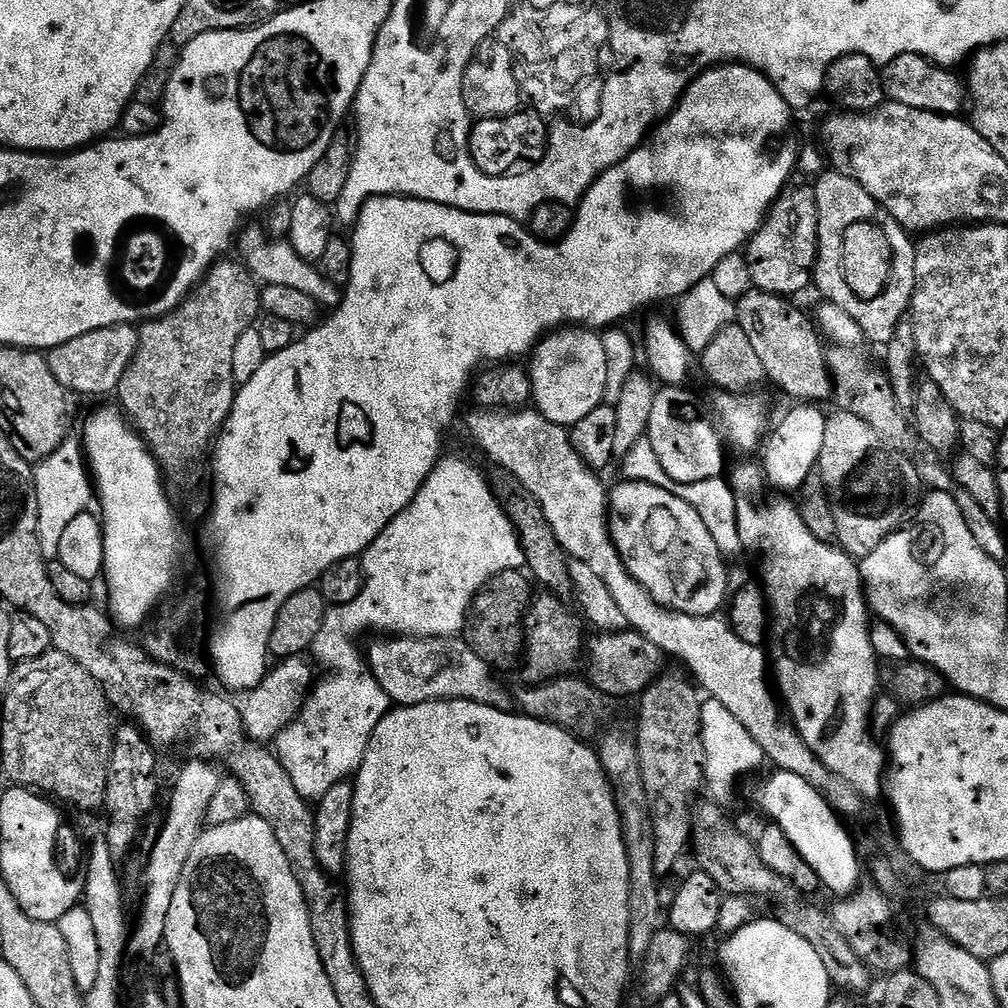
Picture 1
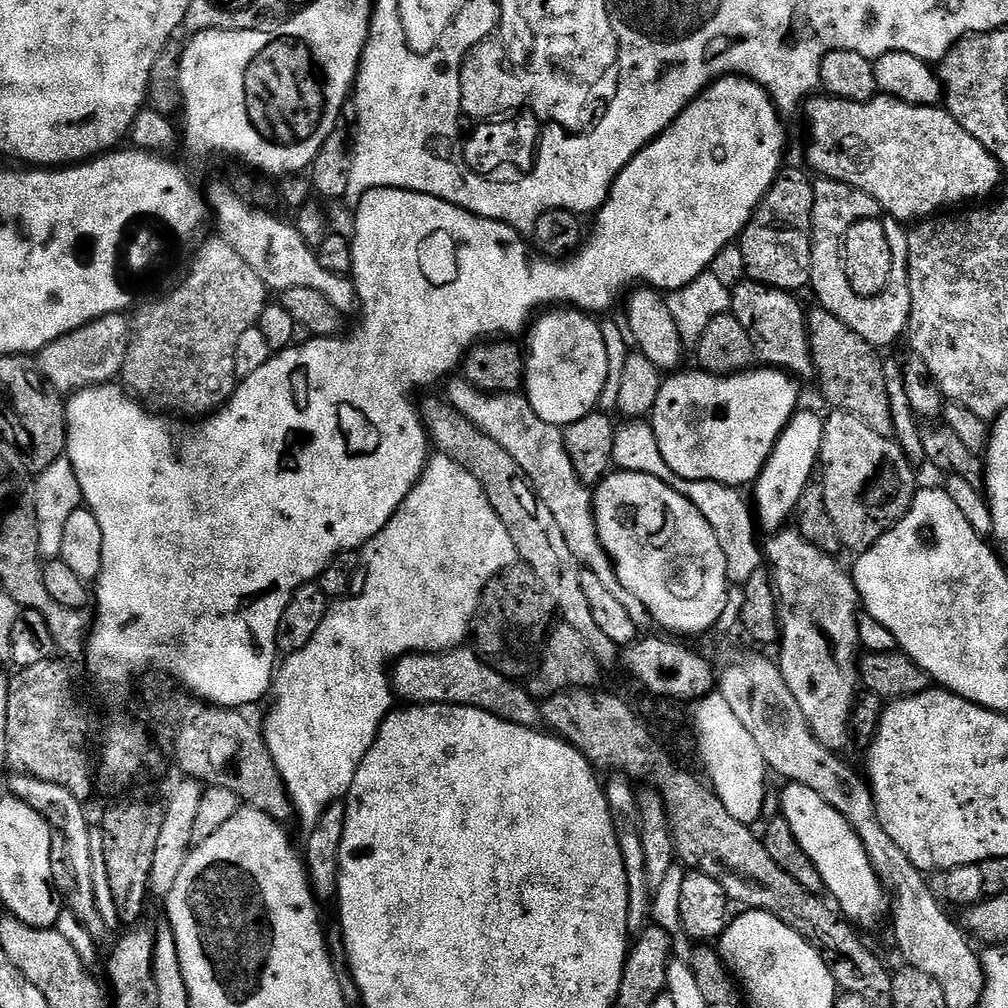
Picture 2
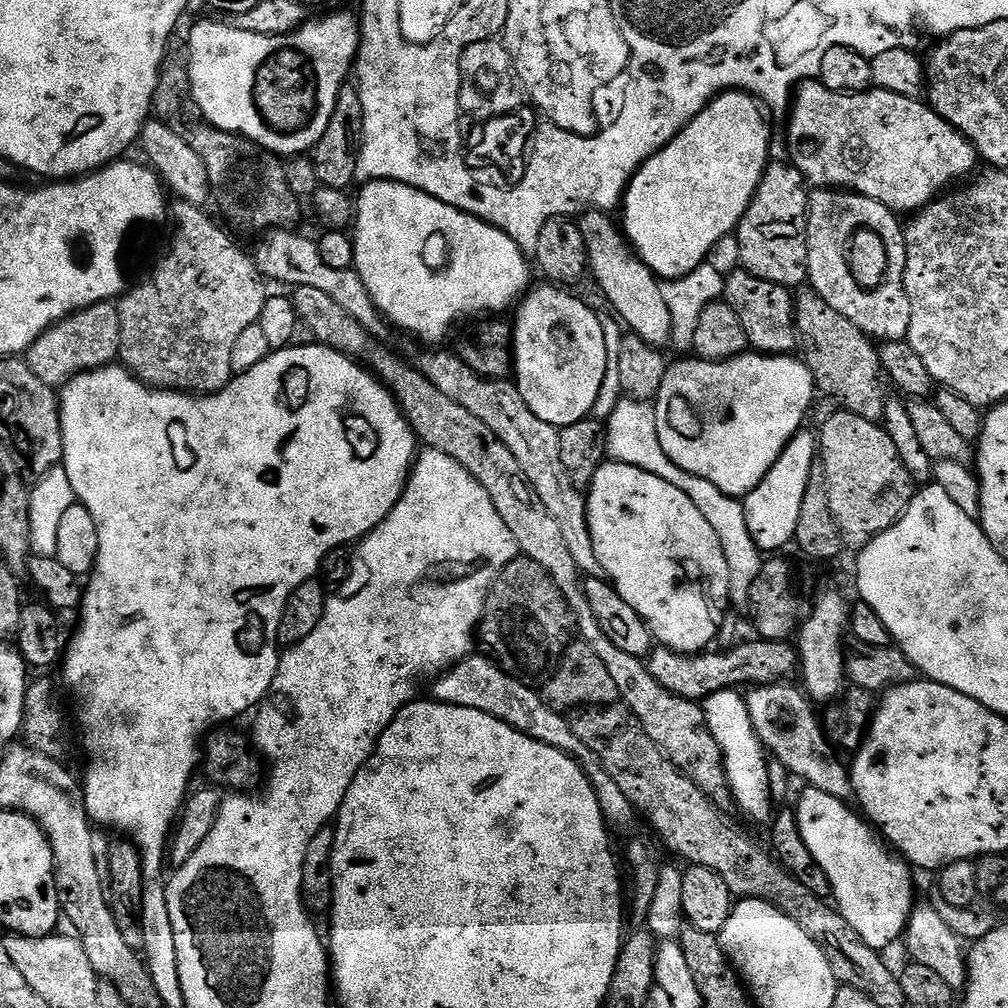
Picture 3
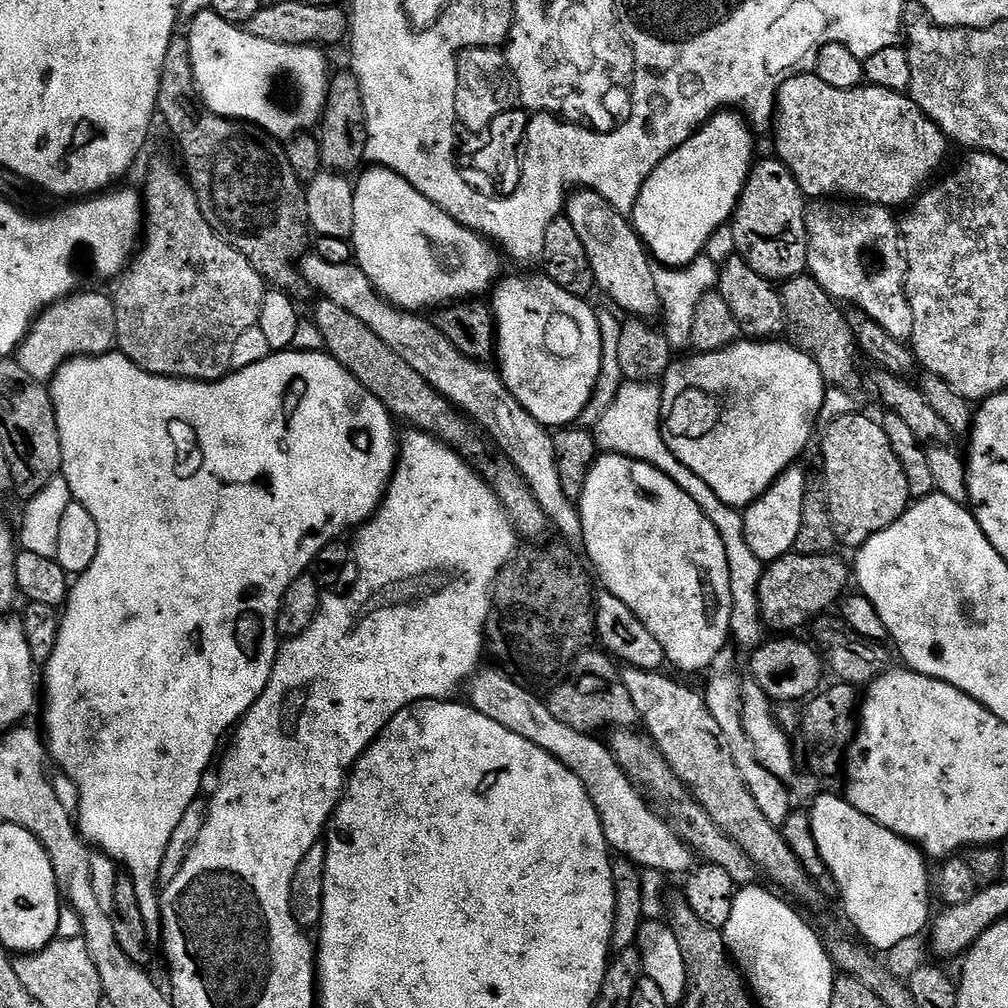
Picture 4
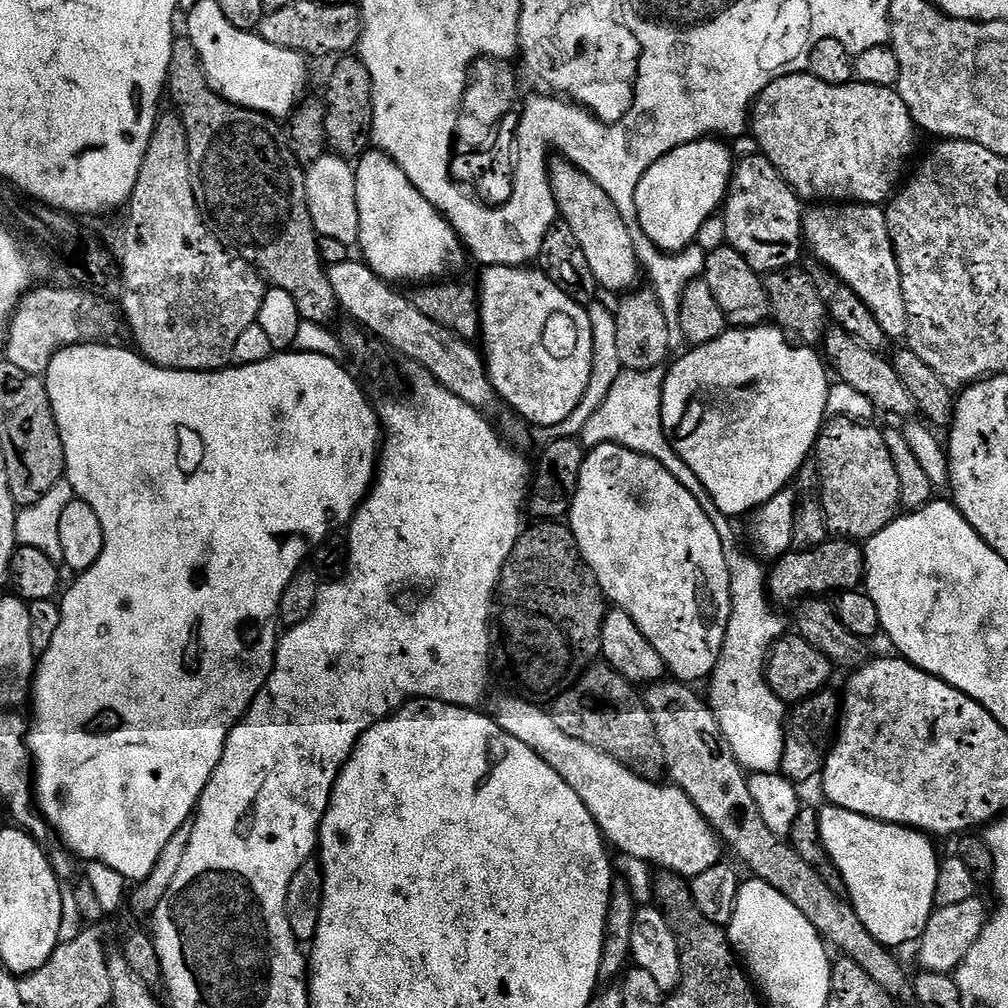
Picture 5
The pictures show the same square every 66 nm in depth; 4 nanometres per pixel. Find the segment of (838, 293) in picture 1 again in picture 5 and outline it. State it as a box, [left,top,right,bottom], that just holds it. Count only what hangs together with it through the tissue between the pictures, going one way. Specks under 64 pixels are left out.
[804,202,908,341]

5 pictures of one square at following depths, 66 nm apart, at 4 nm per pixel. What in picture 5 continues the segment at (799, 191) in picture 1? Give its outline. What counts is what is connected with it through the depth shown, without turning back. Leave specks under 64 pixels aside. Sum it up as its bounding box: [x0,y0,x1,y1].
[722,155,805,274]

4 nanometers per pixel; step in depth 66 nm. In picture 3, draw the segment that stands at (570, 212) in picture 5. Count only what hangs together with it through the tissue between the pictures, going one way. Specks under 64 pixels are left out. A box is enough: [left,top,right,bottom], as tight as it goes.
[578,210,671,349]

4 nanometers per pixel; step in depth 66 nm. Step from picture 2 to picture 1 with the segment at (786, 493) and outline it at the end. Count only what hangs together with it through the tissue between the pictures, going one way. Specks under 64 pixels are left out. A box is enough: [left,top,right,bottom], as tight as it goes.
[762,404,827,494]

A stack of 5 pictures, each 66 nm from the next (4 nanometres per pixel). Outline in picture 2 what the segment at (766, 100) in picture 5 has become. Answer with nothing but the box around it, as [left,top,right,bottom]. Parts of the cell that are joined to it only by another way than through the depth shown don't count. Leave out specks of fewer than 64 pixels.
[803,94,1002,222]

